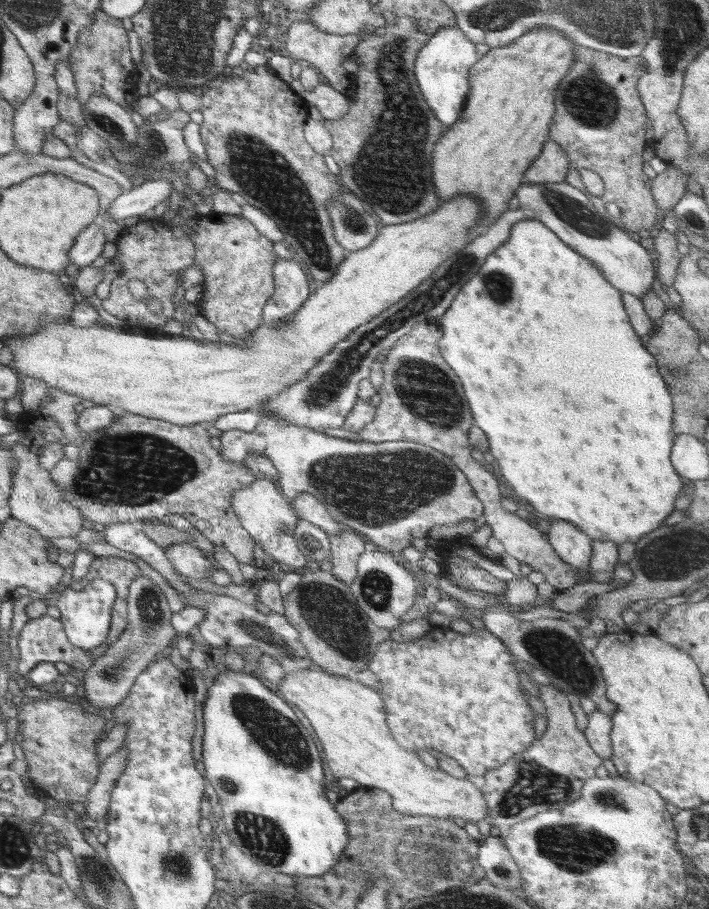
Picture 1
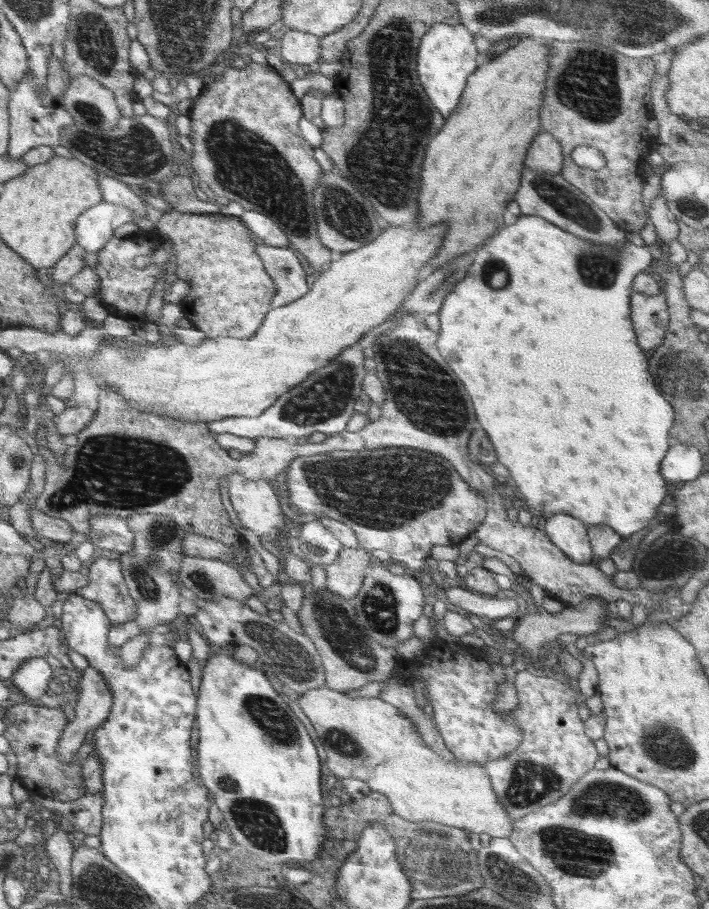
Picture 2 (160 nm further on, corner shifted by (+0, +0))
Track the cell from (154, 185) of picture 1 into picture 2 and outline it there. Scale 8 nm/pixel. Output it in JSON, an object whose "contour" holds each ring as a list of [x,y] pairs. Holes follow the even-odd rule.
{"contour":[[[103,201],[88,211],[83,211],[79,222],[75,226],[75,244],[79,244],[85,252],[97,252],[106,246],[115,232],[128,222],[132,223],[133,212],[121,204],[112,204]]]}

